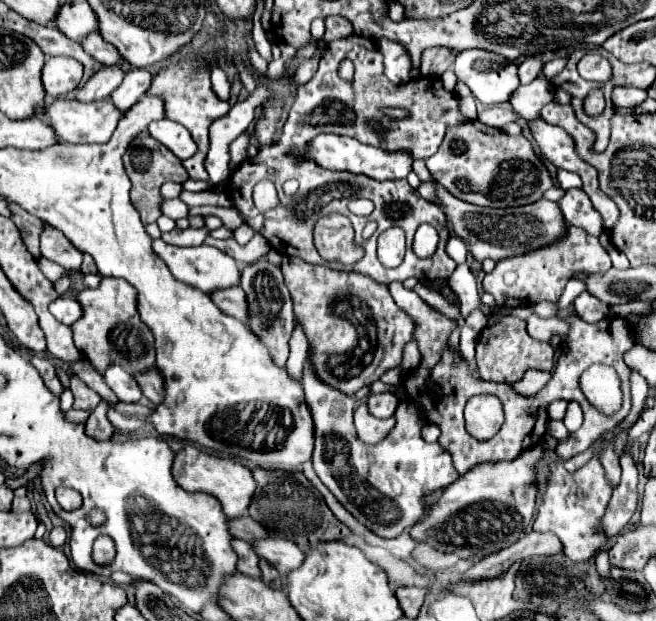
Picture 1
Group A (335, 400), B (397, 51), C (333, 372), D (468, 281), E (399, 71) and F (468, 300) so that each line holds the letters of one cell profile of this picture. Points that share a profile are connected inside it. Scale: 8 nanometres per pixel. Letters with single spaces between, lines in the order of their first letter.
A
B E
C
D F

